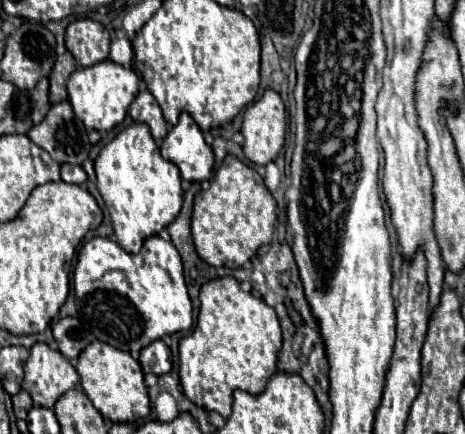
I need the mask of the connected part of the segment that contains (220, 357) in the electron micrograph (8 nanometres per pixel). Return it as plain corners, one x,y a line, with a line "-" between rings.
231,276
203,284
199,292
199,300
201,300
201,310
199,310
197,326
187,338
179,342
181,388
183,388
183,394
199,408
207,412
217,412
223,418
229,418
231,404
233,404
233,392
237,388
249,394
261,394
267,386
267,380
275,374
277,356
283,344
281,326
279,326
275,310
267,306
263,300
255,298
253,294
243,292
239,282

